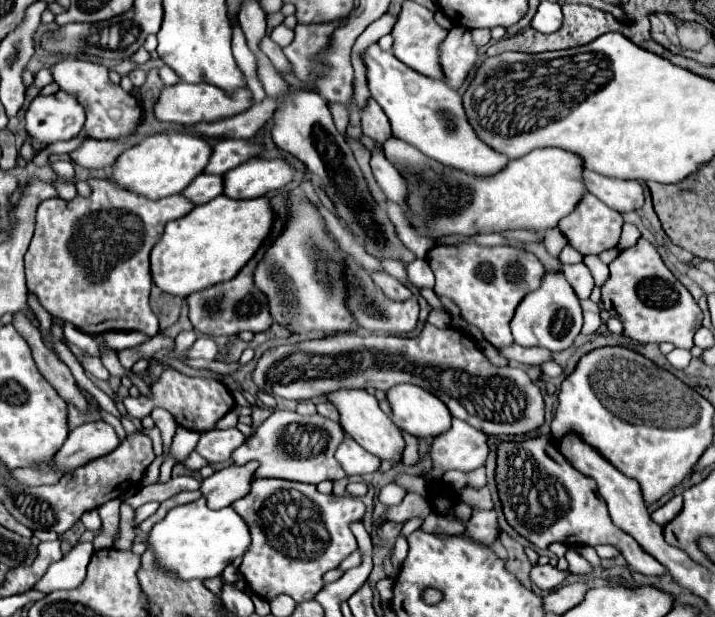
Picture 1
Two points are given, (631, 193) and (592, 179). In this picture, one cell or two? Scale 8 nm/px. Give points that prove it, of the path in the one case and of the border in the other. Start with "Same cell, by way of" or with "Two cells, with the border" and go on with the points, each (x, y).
Same cell, by way of (611, 188)

